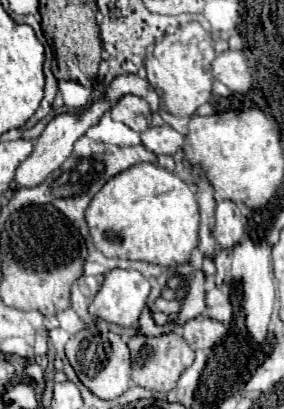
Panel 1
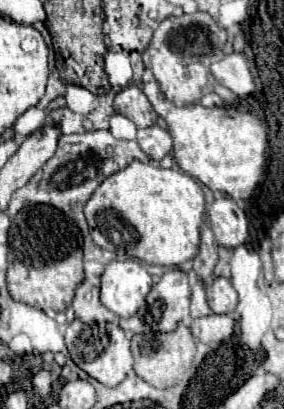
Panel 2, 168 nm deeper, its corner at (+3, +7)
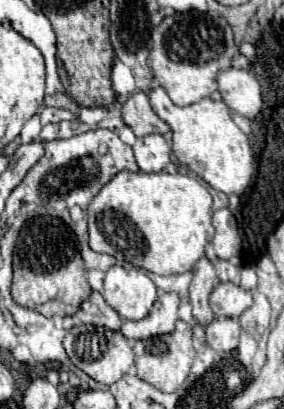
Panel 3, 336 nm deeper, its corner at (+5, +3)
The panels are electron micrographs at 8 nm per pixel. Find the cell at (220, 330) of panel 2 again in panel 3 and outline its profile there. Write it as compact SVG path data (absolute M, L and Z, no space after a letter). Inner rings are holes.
M213 319L205 327L205 341L215 351L233 351L239 345L241 325L237 319Z

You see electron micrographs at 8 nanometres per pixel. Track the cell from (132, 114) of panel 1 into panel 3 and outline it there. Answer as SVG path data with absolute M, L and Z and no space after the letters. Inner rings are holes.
M141 91L131 95L121 105L121 115L123 115L123 121L133 129L133 133L137 137L145 137L149 133L161 133L163 135L169 131L169 125L153 113L153 109L149 105L149 97Z

